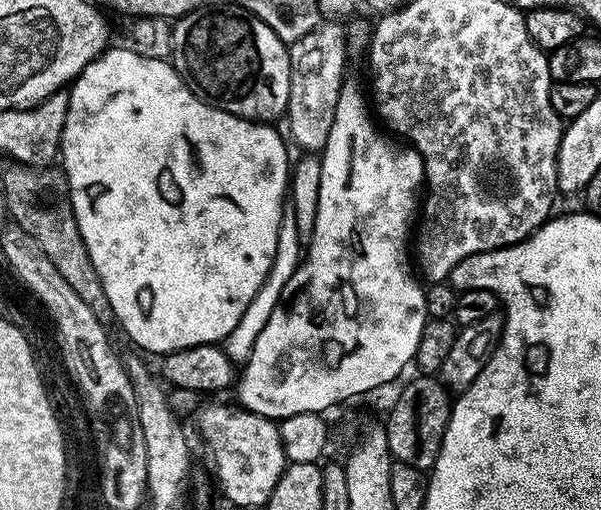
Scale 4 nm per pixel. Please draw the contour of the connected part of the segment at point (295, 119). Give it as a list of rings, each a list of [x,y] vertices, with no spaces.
[[[326,22],[311,30],[311,34],[303,34],[294,44],[288,45],[289,65],[291,66],[291,94],[287,109],[287,121],[289,120],[289,132],[287,136],[302,149],[305,154],[320,154],[327,146],[327,134],[331,134],[331,125],[335,123],[335,106],[339,102],[341,87],[347,82],[345,76],[345,29],[341,22]]]

